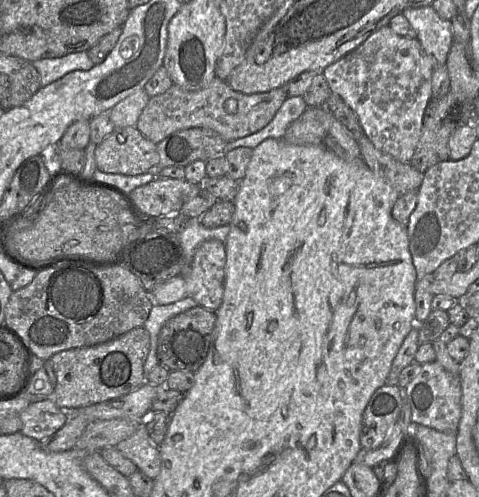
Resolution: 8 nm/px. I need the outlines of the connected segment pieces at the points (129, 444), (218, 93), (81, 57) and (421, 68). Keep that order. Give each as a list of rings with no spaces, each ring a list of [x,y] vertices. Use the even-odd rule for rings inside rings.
[[[139,424],[136,431],[119,442],[115,448],[152,480],[159,475],[161,467],[159,449],[151,442],[144,424]]]
[[[215,77],[206,88],[197,91],[173,85],[163,94],[150,97],[135,126],[155,144],[176,131],[190,128],[211,129],[229,143],[264,128],[286,98],[283,87],[263,93],[243,94],[233,90],[226,81]]]
[[[86,51],[71,53],[58,58],[46,58],[32,62],[41,77],[41,87],[46,86],[73,71],[88,71],[95,64]]]
[[[384,26],[322,74],[331,93],[339,95],[354,111],[373,145],[396,160],[409,163],[421,137],[425,109],[432,99],[434,70],[433,60],[417,39],[400,36]]]

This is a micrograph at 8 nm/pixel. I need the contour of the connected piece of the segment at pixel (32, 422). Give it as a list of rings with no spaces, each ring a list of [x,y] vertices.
[[[45,397],[22,411],[21,432],[37,441],[43,441],[57,432],[67,419],[67,411],[61,409],[53,397]]]

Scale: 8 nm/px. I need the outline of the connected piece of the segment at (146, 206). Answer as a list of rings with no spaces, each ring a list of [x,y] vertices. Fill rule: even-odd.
[[[155,178],[130,192],[135,205],[146,215],[158,218],[179,213],[183,204],[200,191],[200,185],[183,180]]]

